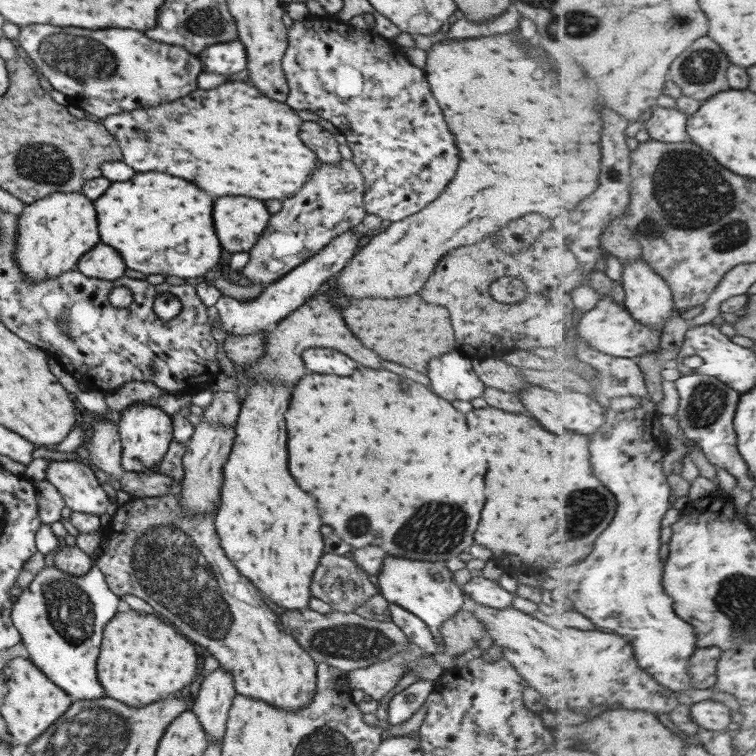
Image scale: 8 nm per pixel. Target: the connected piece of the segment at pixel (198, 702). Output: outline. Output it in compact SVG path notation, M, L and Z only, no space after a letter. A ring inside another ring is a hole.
M221 666L206 675L201 683L191 710L198 717L203 729L212 737L212 741L222 742L229 708L236 693L233 676Z

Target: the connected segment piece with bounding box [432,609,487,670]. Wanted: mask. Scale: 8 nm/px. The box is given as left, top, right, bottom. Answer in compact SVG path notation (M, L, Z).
M462 609L442 623L439 633L444 647L432 656L443 670L454 667L457 656L475 649L477 642L487 634L484 625L470 611Z

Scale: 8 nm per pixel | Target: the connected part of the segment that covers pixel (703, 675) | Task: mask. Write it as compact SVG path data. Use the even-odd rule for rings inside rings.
M720 647L698 649L693 656L692 664L689 666L689 673L693 676L693 684L697 688L712 687L716 682L716 666L719 665L723 655Z

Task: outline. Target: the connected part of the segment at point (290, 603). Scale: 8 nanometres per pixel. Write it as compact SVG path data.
M253 378L248 384L247 397L243 398L236 423L236 436L232 450L224 464L224 484L220 489L221 504L215 513L216 534L226 550L226 556L234 562L240 574L250 579L262 596L287 611L309 608L312 575L324 552L324 540L320 534L320 514L314 496L302 492L288 472L286 450L286 424L284 414L290 404L290 392L286 384Z

